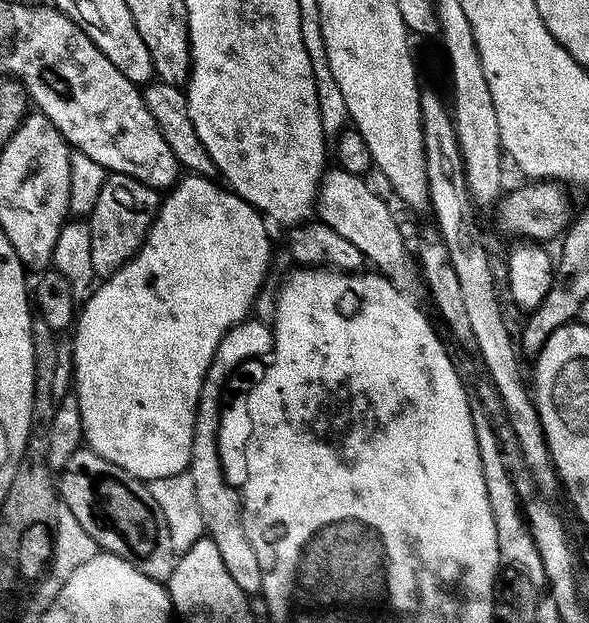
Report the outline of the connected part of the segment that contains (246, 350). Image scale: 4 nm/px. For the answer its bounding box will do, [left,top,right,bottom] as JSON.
[188,318,272,594]

